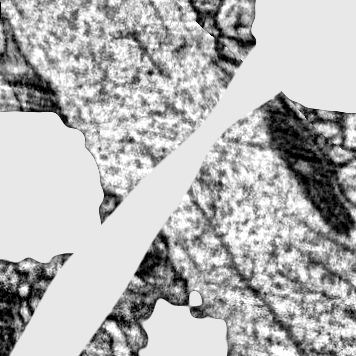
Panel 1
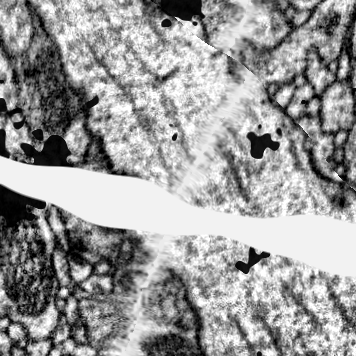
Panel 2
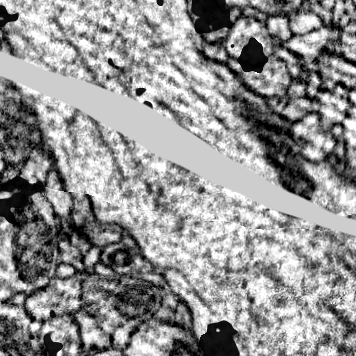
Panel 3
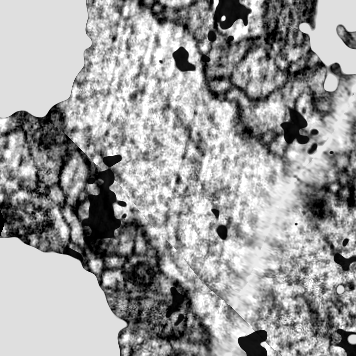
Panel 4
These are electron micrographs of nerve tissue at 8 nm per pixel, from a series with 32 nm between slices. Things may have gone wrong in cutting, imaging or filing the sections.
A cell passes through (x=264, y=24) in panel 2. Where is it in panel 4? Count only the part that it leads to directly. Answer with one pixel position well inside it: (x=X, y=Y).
(x=257, y=75)

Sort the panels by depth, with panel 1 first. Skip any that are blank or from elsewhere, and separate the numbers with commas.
1, 3, 4, 2

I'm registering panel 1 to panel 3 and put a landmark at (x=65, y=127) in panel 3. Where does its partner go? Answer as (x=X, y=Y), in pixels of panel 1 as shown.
(x=89, y=106)

